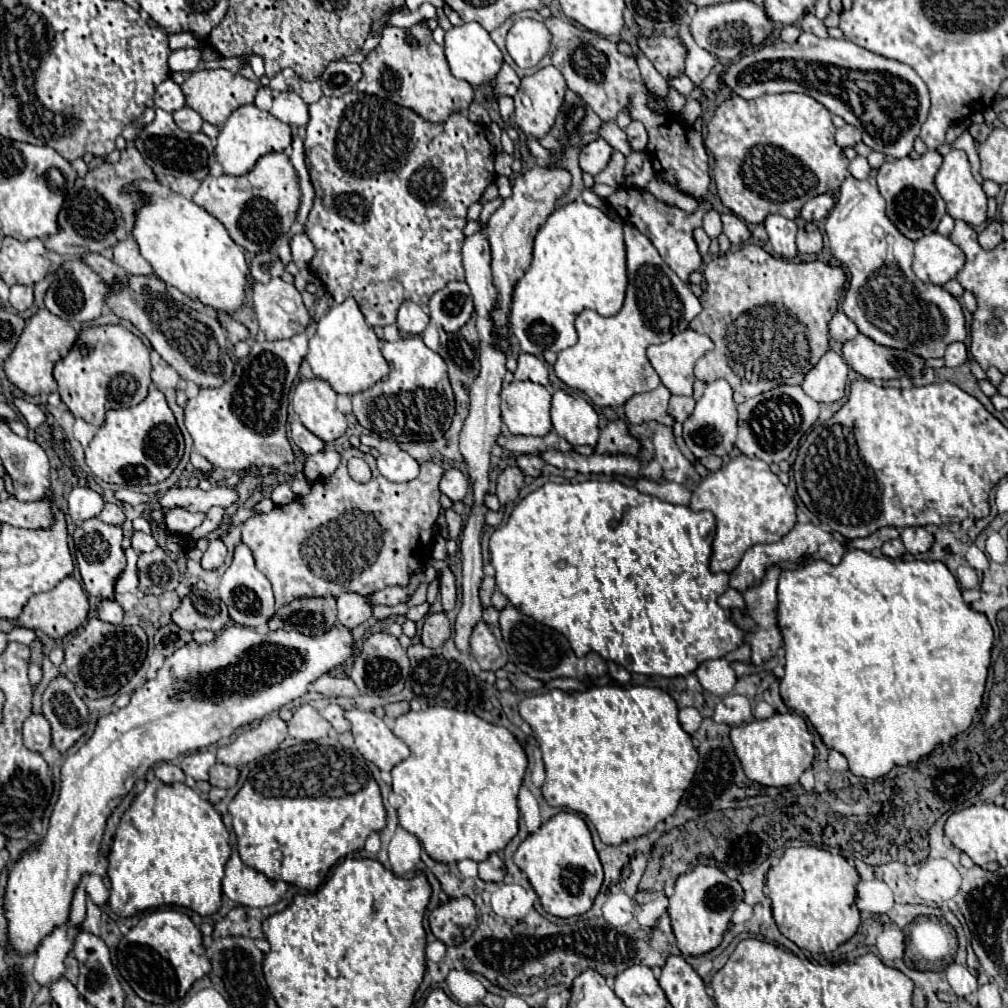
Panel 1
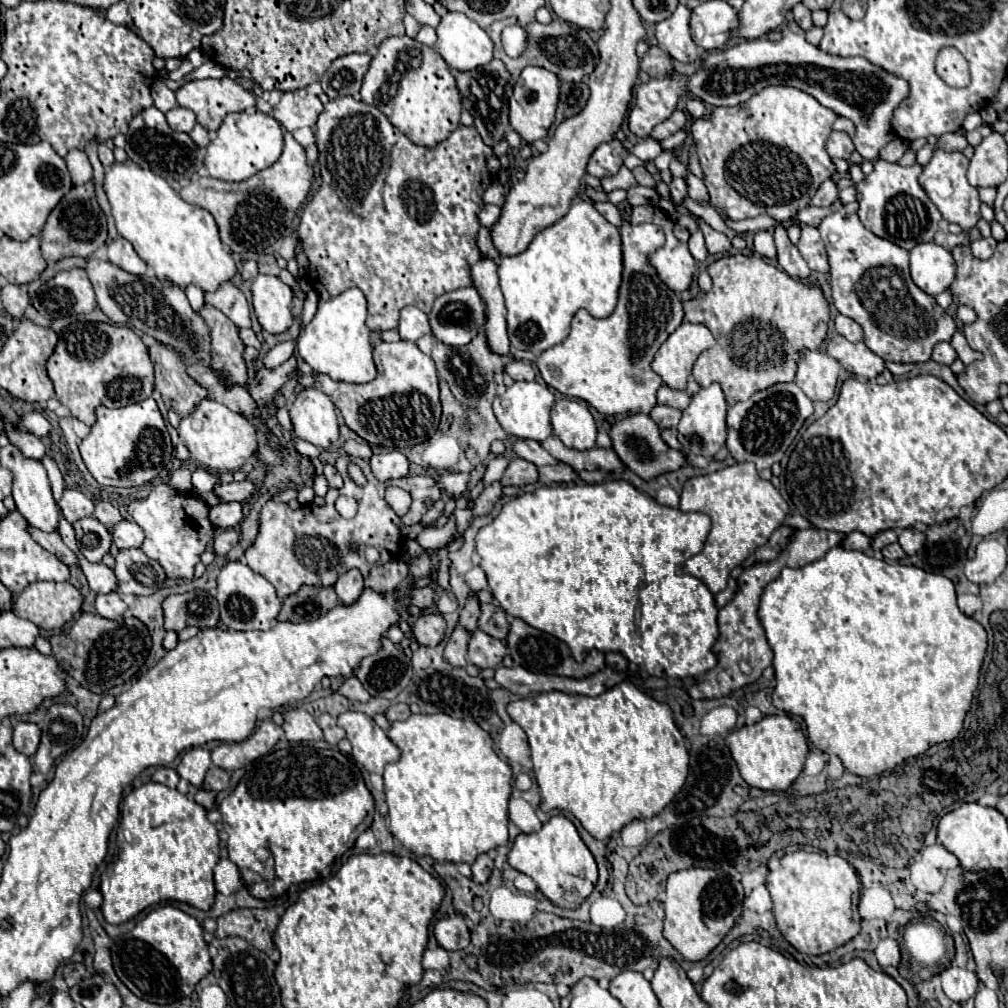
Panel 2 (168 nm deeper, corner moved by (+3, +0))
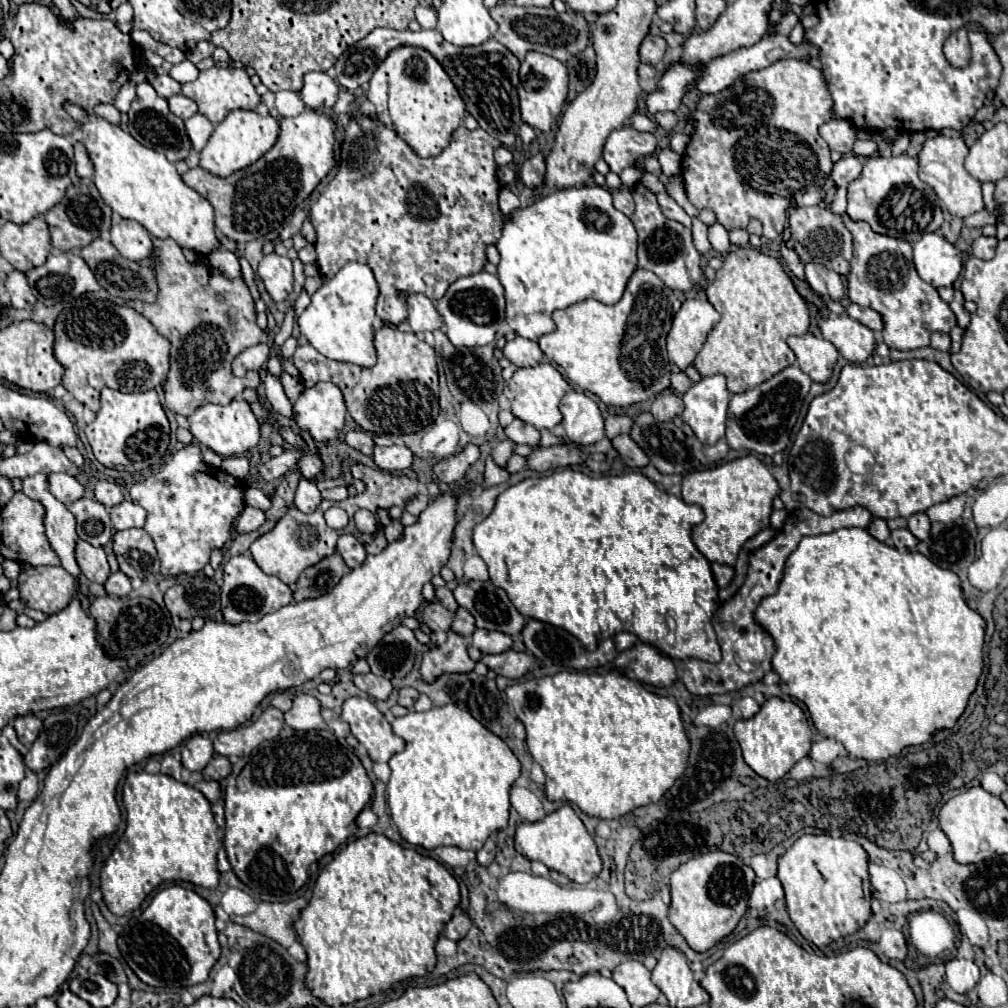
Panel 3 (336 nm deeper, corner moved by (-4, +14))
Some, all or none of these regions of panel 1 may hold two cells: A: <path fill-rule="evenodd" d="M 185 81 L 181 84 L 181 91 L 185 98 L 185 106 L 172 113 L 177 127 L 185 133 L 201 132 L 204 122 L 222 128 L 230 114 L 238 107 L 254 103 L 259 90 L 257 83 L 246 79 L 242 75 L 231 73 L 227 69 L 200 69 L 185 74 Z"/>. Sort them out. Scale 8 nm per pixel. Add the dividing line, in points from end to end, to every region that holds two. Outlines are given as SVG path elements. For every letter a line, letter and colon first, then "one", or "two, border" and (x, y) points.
A: two, border (185, 106), (193, 108), (205, 121)

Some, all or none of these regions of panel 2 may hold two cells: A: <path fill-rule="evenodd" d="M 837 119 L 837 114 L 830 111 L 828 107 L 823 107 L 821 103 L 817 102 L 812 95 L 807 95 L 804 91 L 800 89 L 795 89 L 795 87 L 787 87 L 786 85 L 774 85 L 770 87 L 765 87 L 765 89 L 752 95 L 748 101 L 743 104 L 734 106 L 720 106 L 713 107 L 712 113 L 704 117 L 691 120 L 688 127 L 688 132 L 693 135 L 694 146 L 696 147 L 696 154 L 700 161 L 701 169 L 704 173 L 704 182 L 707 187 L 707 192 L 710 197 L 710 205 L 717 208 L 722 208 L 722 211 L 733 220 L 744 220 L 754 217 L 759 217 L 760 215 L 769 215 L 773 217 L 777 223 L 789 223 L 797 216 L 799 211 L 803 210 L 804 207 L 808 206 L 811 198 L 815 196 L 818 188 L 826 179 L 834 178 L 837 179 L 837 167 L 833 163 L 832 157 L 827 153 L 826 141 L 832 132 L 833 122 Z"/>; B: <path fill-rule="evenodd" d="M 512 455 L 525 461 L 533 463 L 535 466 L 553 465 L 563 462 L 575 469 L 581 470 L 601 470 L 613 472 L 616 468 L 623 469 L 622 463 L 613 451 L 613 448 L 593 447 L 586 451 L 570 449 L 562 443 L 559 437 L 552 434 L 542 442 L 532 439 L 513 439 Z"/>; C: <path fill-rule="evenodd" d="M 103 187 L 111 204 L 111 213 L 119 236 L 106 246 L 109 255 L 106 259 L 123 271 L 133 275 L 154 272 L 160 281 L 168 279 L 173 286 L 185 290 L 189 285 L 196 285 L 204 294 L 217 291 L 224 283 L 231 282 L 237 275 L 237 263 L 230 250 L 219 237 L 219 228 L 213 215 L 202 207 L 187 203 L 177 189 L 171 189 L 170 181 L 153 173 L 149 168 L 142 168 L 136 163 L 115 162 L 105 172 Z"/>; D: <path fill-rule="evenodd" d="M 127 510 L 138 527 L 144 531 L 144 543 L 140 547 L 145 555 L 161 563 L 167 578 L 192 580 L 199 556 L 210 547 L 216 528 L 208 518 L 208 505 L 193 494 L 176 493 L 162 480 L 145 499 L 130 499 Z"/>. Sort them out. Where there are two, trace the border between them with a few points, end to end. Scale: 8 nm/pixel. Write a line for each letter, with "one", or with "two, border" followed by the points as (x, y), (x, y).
A: one
B: two, border (542, 442), (541, 445), (554, 458), (560, 461)
C: two, border (119, 236), (122, 236), (132, 246), (149, 270)
D: one

